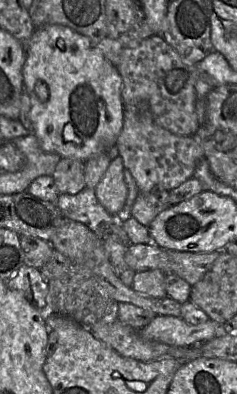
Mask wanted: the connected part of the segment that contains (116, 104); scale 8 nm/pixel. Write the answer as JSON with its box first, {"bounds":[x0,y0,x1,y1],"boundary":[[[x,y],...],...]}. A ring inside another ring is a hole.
{"bounds":[22,24,124,162],"boundary":[[[60,24],[36,28],[26,48],[22,74],[24,90],[30,97],[33,134],[43,151],[85,162],[96,154],[108,152],[116,145],[124,122],[122,77],[117,66],[113,65],[87,36]],[[38,81],[45,83],[49,89],[47,100],[39,99],[35,93]]]}

